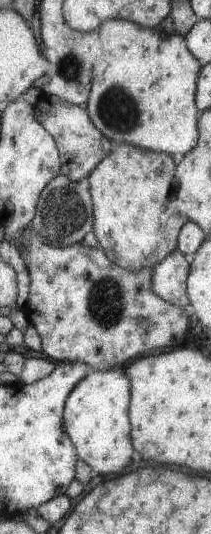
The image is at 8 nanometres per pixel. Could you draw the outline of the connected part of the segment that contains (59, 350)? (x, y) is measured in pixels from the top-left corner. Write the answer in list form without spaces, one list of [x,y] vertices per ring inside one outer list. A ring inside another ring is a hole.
[[[31,224],[25,228],[19,244],[23,245],[23,251],[19,253],[21,254],[22,260],[24,260],[24,264],[27,266],[31,280],[28,298],[20,310],[28,317],[28,320],[34,325],[34,328],[38,330],[38,334],[41,334],[43,352],[50,360],[63,363],[80,361],[86,363],[91,370],[110,370],[116,369],[116,366],[126,364],[126,362],[130,362],[130,360],[134,360],[134,358],[138,358],[142,354],[146,354],[146,352],[162,350],[162,348],[172,348],[172,346],[178,347],[178,344],[184,340],[186,330],[188,330],[188,316],[184,314],[183,308],[178,308],[178,305],[173,305],[162,300],[162,298],[152,292],[151,280],[152,273],[154,272],[152,267],[135,271],[128,270],[126,267],[114,263],[100,246],[88,247],[83,241],[78,241],[73,245],[63,247],[49,245]]]

